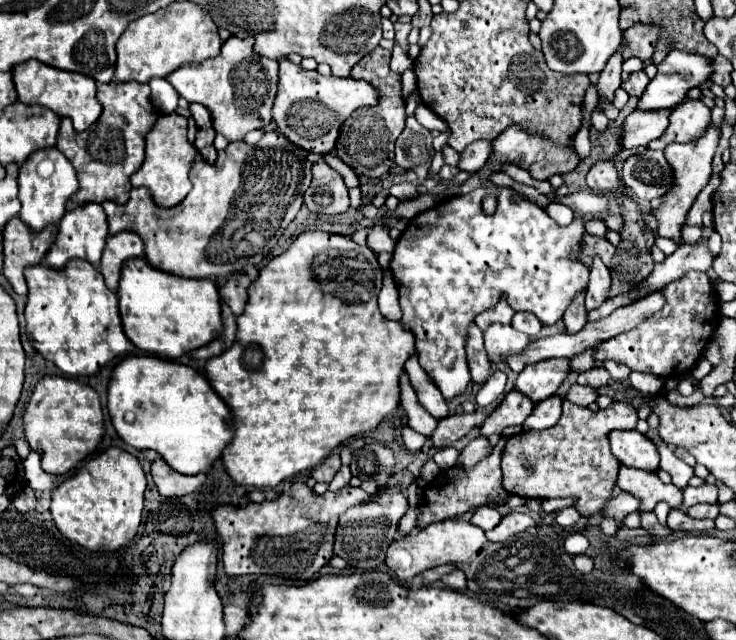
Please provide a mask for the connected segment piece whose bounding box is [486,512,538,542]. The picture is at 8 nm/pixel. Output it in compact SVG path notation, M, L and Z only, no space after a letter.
M512 512L512 514L504 516L504 518L502 518L502 522L500 522L494 530L488 530L488 532L486 532L486 536L488 536L488 540L490 540L490 542L502 542L502 540L506 540L506 538L510 538L510 536L518 534L518 532L524 532L526 528L530 528L532 526L537 527L538 525L534 524L534 518L532 518L530 514Z

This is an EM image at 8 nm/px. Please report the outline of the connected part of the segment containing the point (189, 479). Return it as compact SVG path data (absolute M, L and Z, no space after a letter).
M156 458L152 462L152 478L158 488L158 492L164 498L180 498L184 494L194 492L200 488L206 480L206 474L194 474L194 476L184 476L176 470L172 470L162 458Z

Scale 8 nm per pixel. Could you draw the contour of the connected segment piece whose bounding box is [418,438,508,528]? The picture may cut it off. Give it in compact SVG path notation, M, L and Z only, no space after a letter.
M500 438L500 442L494 446L492 454L488 454L488 458L480 460L478 466L474 468L448 468L442 470L426 488L424 488L424 496L422 496L422 504L420 504L420 516L418 516L418 524L420 528L436 522L436 520L446 520L446 518L456 518L468 510L474 510L476 506L486 506L486 504L506 504L508 500L508 492L504 492L502 488L502 470L500 470L500 456L502 456L502 448L506 444L506 438Z

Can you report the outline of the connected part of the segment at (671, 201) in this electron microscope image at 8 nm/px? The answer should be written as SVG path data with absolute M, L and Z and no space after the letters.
M710 126L708 132L698 138L696 142L690 144L672 144L664 148L664 156L668 158L668 162L672 162L672 174L676 178L676 182L672 182L672 190L668 190L668 194L664 194L662 198L662 206L656 208L652 214L658 222L658 236L662 238L670 238L676 244L682 242L682 228L686 226L686 216L698 196L698 192L708 184L710 174L712 174L712 156L716 152L720 140L720 132Z

